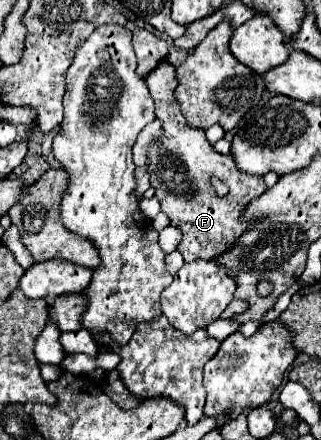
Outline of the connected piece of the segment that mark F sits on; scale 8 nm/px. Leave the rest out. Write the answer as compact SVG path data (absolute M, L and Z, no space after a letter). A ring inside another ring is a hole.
M163 60L147 74L147 86L155 100L155 116L163 124L163 136L153 140L147 150L147 172L151 186L155 188L155 196L161 202L161 212L169 216L171 226L177 226L183 232L183 240L177 250L183 254L185 262L217 258L235 246L241 232L251 230L251 224L243 222L241 216L247 204L267 190L267 184L261 176L239 172L231 156L215 152L211 142L205 138L205 130L187 124L173 94L177 88L175 66ZM213 176L229 186L229 196L219 198L215 194L215 188L211 186Z

